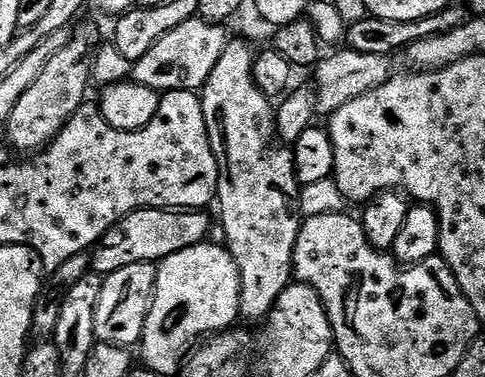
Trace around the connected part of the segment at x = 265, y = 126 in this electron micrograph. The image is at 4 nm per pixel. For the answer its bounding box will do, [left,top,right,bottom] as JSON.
[201,42,301,324]

